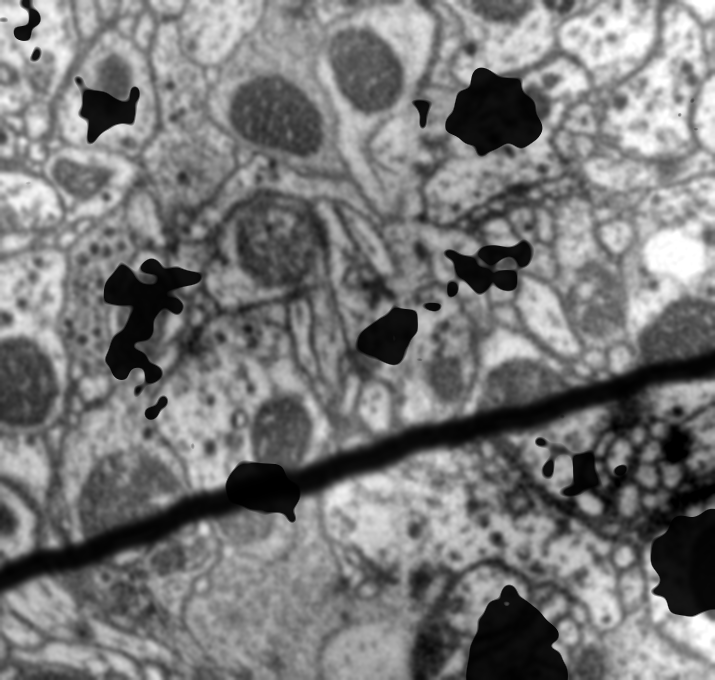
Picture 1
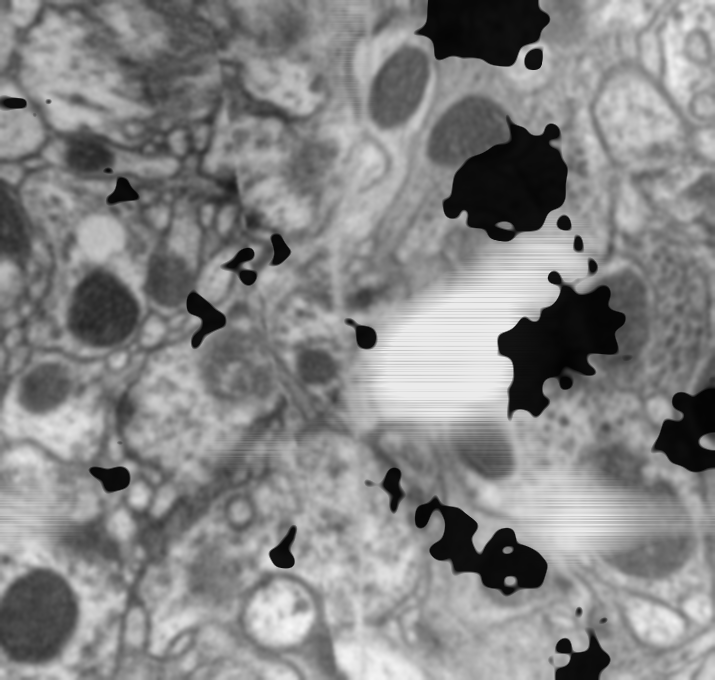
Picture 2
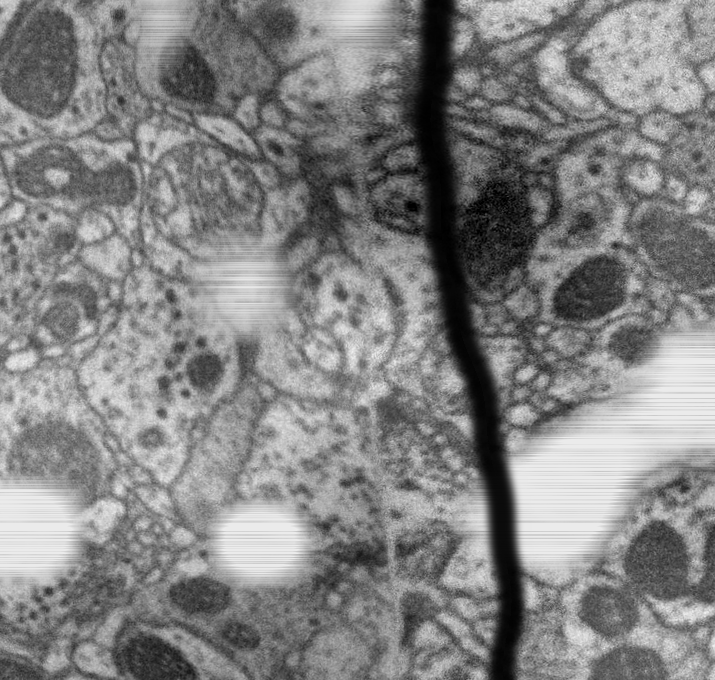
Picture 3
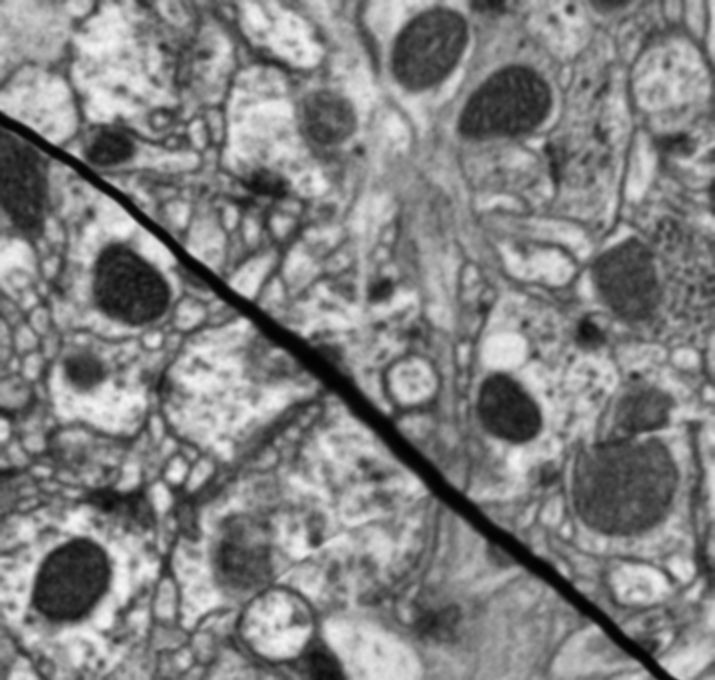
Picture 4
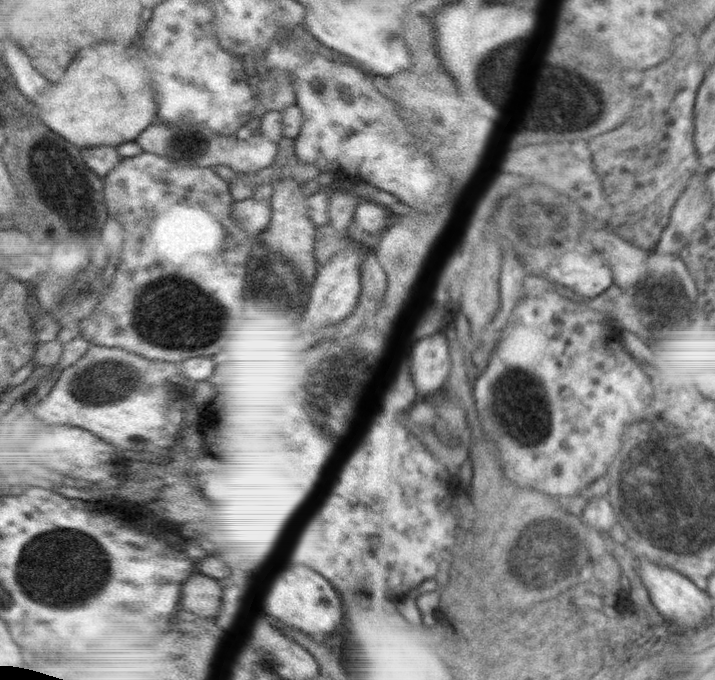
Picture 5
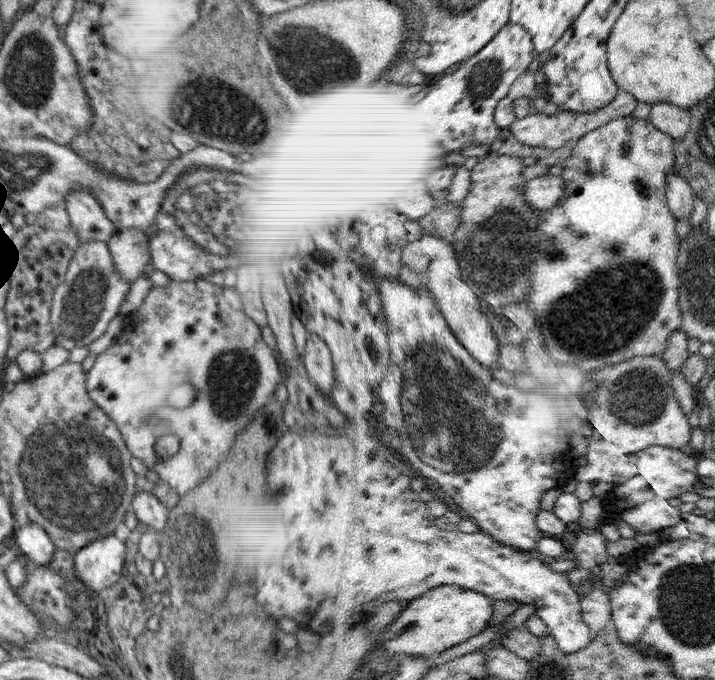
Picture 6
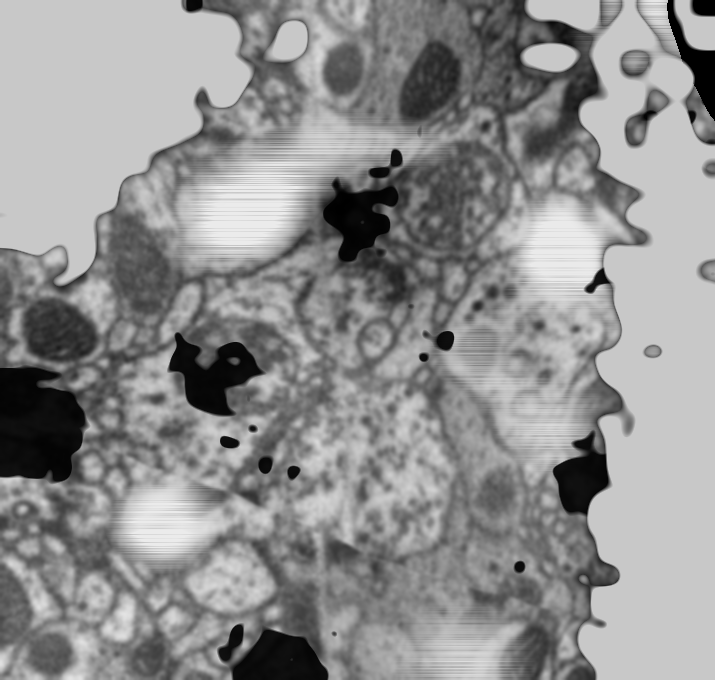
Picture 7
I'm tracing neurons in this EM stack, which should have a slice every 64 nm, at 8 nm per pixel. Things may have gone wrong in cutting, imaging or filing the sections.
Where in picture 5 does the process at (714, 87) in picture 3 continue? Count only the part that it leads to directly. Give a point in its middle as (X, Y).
(27, 83)

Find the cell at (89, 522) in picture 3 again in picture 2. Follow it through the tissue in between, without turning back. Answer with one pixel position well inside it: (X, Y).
(658, 626)

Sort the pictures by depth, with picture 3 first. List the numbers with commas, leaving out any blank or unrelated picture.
3, 7, 6, 1, 5, 2, 4

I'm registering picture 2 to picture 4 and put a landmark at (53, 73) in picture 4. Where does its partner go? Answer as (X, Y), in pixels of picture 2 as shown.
(3, 81)

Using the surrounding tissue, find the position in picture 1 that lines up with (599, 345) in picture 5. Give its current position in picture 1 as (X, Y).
(211, 360)

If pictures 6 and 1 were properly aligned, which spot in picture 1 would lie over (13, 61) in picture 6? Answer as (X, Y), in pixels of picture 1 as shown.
(93, 73)

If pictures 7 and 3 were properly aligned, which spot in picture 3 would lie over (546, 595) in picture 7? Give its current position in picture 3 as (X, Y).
(166, 601)

